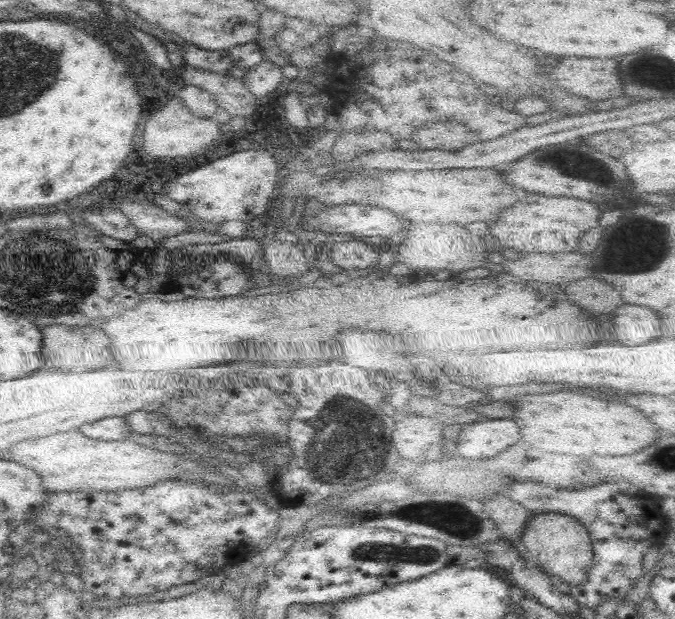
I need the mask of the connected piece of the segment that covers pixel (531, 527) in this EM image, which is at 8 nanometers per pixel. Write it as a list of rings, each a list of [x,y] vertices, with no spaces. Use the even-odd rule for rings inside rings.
[[[538,514],[526,520],[522,532],[524,554],[551,578],[561,579],[568,585],[581,585],[588,578],[594,551],[585,526],[573,516],[566,514]]]

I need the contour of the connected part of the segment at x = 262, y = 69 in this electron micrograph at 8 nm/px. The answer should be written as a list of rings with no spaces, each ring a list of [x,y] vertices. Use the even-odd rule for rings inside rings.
[[[267,61],[247,70],[248,74],[241,82],[256,98],[272,94],[272,90],[282,81],[282,69]]]

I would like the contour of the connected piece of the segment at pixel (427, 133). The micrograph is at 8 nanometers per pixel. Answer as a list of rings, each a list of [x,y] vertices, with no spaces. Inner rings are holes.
[[[428,122],[418,128],[418,140],[414,140],[420,150],[446,150],[454,151],[470,146],[477,141],[477,136],[468,127],[464,125],[456,126],[450,122],[437,122],[430,124]]]

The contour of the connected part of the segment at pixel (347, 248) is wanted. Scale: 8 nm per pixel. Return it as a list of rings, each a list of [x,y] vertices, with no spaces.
[[[354,240],[334,244],[330,258],[336,266],[342,266],[346,270],[350,270],[350,268],[362,270],[362,268],[376,264],[376,260],[385,260],[382,252],[376,252],[372,246],[366,246],[362,242],[354,242]]]

